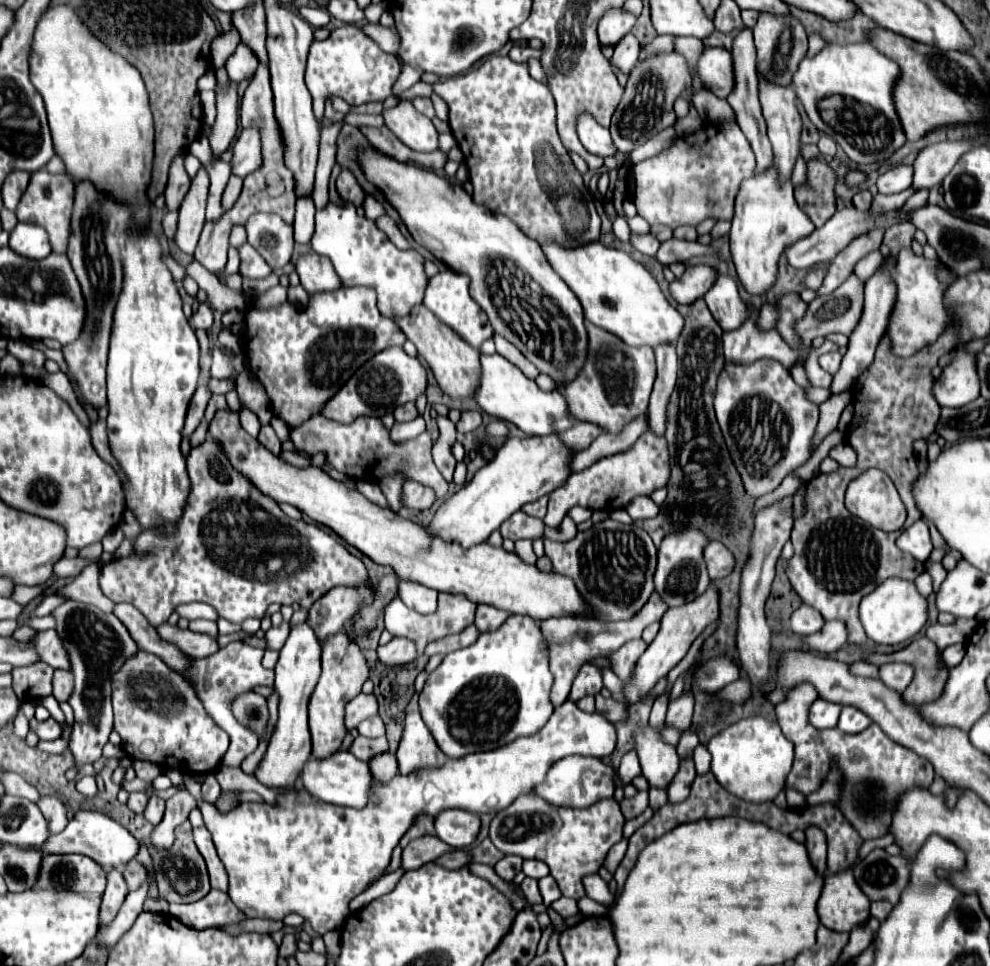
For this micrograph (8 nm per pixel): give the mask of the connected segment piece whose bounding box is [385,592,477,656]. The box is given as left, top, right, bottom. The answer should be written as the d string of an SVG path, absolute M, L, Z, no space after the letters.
M440 592L438 595L438 608L435 614L419 614L415 610L409 610L401 598L395 598L387 608L385 608L385 630L391 636L403 636L415 642L417 646L417 656L423 654L425 646L433 640L439 640L443 636L449 634L457 634L461 630L465 630L469 624L473 624L475 618L475 610L477 604L473 604L471 600L467 600L463 594L449 594Z

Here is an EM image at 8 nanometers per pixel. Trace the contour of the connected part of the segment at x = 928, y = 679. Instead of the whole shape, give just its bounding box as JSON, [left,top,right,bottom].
[863,636,949,704]

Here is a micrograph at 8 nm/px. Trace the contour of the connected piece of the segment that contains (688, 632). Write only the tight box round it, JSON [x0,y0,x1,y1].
[625,584,719,704]

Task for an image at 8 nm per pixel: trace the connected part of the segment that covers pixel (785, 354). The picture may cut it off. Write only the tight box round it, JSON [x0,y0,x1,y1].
[723,310,797,368]

